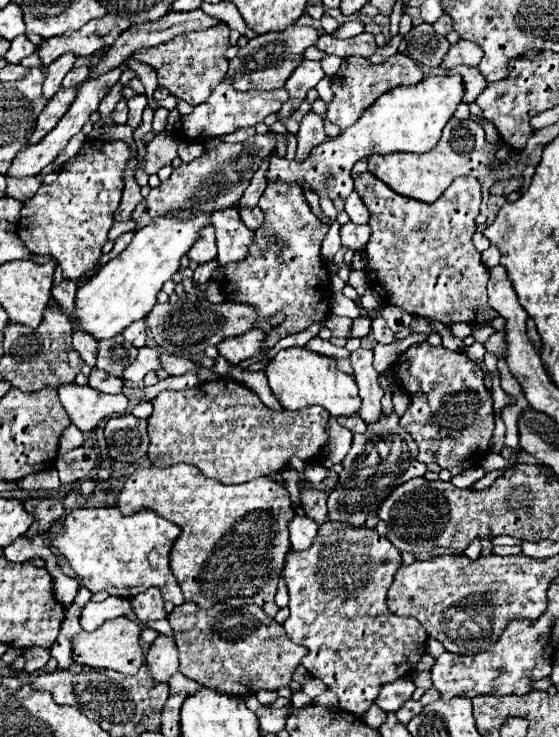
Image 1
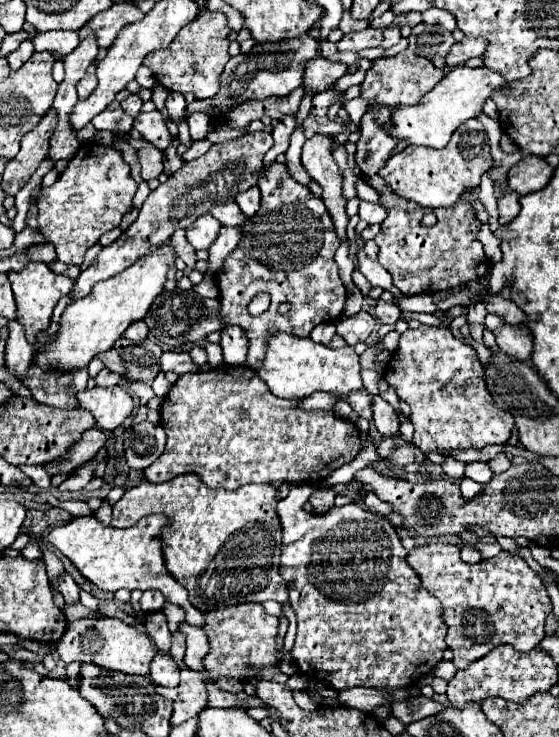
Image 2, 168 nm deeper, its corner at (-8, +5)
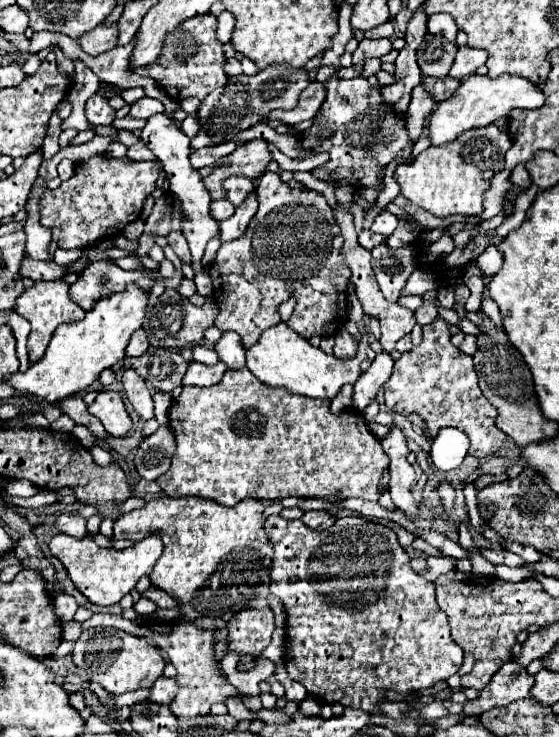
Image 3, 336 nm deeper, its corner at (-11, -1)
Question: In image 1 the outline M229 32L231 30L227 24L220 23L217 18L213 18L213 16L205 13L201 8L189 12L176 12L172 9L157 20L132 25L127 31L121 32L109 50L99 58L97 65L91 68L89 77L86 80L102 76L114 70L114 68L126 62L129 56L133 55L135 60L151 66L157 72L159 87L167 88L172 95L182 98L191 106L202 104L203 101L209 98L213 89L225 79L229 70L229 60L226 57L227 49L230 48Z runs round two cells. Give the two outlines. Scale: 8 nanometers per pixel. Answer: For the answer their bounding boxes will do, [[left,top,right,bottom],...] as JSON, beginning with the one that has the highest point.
[[86,8,220,80],[133,23,229,106]]

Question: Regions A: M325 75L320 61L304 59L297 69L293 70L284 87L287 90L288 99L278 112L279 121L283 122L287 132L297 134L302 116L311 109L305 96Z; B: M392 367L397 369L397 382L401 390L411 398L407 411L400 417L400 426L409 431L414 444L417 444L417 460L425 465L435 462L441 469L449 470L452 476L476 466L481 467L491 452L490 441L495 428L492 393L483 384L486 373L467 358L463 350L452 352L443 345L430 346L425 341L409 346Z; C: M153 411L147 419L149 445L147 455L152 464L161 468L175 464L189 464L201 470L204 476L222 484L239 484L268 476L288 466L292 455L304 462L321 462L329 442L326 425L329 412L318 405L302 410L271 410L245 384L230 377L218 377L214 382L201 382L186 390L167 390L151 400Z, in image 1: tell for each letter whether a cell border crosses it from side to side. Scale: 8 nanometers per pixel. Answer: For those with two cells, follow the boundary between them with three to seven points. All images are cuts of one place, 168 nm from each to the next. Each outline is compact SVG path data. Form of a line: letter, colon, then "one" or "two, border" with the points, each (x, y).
A: two, border (305, 101), (291, 113), (280, 119)
B: one
C: one

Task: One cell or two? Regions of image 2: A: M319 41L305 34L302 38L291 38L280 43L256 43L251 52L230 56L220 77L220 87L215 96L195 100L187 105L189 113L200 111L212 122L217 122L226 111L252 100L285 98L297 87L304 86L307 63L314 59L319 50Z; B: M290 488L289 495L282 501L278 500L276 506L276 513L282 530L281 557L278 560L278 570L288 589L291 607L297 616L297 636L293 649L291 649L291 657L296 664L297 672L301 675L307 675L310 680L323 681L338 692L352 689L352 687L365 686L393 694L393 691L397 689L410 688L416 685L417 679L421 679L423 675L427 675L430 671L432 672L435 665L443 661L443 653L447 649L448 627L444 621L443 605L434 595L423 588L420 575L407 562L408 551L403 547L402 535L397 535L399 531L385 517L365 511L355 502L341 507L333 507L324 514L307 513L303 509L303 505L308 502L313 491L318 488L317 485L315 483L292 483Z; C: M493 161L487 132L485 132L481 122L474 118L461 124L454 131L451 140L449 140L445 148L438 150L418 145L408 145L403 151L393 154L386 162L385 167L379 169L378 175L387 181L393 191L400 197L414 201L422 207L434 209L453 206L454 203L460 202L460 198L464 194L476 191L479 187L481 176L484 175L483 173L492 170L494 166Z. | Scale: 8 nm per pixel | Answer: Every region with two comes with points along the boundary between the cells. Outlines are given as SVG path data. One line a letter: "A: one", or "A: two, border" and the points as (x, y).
A: one
B: one
C: one

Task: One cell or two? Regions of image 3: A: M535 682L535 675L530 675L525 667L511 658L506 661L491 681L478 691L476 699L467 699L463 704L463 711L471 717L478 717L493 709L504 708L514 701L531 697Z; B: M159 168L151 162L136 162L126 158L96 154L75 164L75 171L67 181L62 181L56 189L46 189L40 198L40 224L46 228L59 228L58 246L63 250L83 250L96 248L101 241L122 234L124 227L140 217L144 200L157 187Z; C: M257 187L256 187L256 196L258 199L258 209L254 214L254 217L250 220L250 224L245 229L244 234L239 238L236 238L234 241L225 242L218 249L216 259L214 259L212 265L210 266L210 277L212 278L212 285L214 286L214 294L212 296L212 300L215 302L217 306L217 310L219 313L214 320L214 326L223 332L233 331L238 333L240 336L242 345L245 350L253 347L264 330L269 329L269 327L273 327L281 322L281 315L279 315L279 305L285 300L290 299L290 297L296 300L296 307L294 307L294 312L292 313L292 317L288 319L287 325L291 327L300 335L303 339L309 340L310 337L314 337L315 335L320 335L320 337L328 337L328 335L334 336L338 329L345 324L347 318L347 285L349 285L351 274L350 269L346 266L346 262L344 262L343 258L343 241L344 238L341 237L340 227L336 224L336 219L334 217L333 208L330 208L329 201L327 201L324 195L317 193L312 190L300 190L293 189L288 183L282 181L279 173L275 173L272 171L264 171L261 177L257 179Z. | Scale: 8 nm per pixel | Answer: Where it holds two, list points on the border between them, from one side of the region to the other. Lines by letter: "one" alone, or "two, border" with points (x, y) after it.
A: one
B: one
C: one

